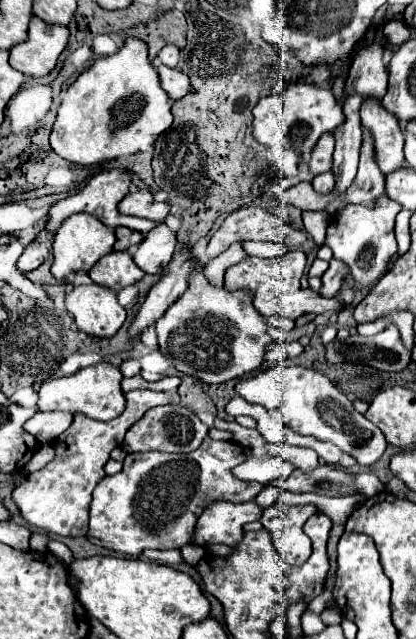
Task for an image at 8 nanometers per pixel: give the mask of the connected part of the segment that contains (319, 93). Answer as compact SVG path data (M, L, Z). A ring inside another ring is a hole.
M291 83L285 93L271 93L261 99L253 109L253 139L267 147L265 155L275 155L273 172L294 177L298 174L298 156L311 151L323 133L333 133L343 121L343 109L327 89L317 89L314 84ZM297 153L297 155L296 155ZM287 169L288 171L283 171Z

